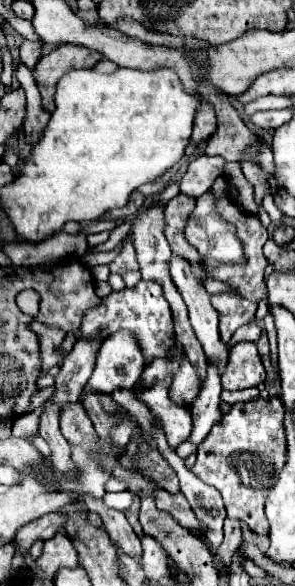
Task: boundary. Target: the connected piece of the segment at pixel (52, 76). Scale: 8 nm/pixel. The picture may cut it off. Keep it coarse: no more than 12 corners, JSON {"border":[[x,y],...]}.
{"border":[[63,43],[37,63],[43,107],[53,113],[61,75],[89,69],[103,55]]}

